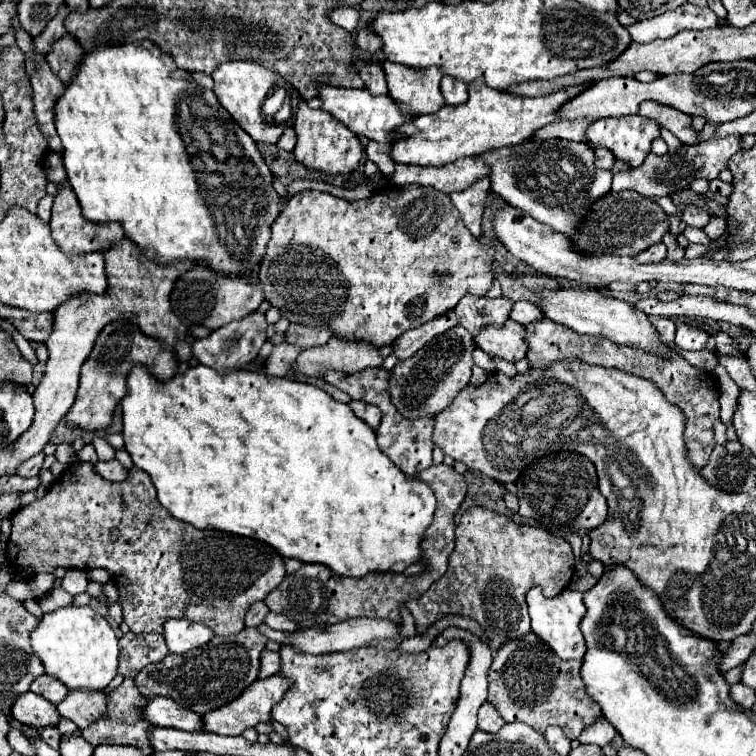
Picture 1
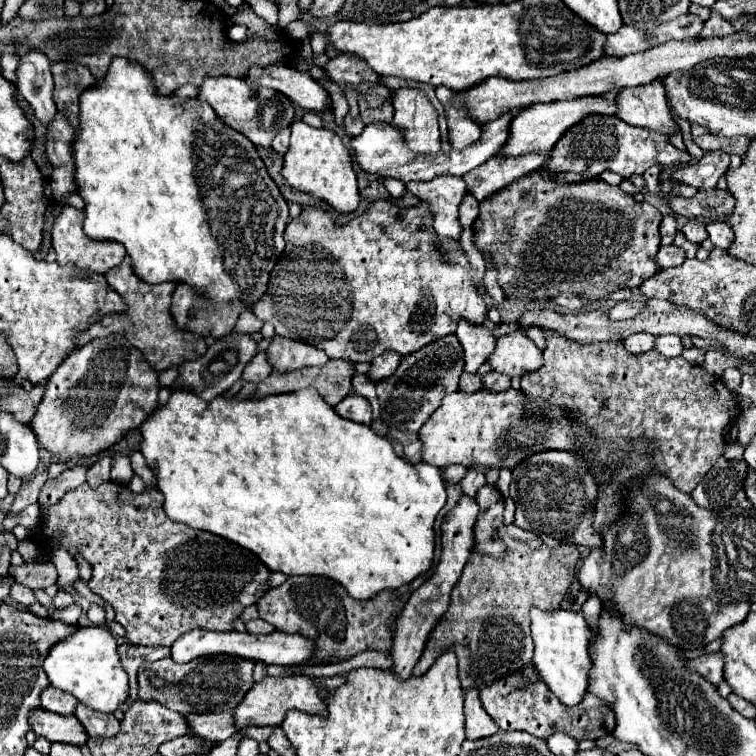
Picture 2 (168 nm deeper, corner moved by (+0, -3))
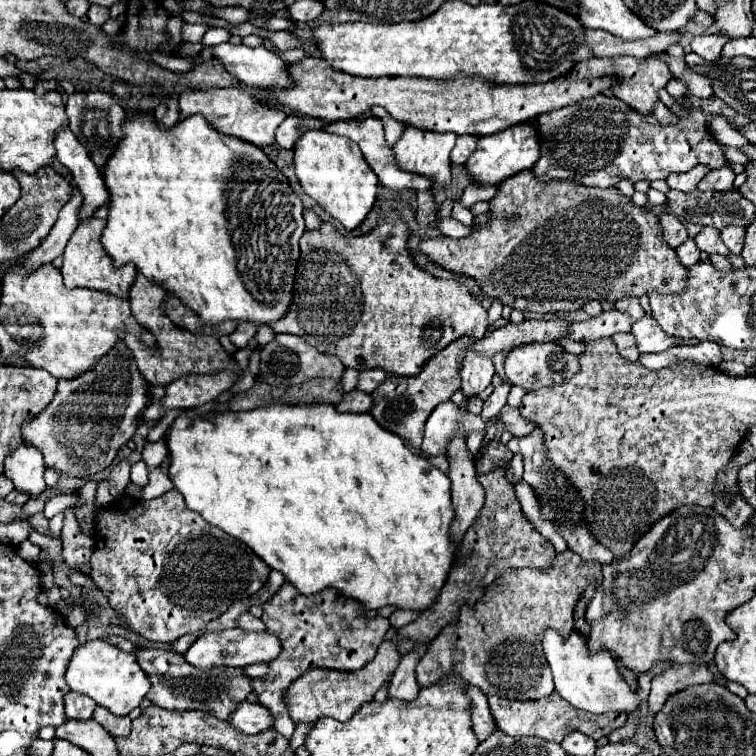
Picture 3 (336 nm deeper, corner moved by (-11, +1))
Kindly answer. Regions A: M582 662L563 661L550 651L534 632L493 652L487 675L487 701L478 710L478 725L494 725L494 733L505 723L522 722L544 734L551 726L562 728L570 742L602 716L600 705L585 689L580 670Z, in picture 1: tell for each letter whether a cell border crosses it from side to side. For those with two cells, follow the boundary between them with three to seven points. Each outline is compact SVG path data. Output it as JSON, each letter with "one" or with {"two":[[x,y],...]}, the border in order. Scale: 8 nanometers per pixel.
{"A":{"two":[[487,700],[495,711],[505,722]]}}

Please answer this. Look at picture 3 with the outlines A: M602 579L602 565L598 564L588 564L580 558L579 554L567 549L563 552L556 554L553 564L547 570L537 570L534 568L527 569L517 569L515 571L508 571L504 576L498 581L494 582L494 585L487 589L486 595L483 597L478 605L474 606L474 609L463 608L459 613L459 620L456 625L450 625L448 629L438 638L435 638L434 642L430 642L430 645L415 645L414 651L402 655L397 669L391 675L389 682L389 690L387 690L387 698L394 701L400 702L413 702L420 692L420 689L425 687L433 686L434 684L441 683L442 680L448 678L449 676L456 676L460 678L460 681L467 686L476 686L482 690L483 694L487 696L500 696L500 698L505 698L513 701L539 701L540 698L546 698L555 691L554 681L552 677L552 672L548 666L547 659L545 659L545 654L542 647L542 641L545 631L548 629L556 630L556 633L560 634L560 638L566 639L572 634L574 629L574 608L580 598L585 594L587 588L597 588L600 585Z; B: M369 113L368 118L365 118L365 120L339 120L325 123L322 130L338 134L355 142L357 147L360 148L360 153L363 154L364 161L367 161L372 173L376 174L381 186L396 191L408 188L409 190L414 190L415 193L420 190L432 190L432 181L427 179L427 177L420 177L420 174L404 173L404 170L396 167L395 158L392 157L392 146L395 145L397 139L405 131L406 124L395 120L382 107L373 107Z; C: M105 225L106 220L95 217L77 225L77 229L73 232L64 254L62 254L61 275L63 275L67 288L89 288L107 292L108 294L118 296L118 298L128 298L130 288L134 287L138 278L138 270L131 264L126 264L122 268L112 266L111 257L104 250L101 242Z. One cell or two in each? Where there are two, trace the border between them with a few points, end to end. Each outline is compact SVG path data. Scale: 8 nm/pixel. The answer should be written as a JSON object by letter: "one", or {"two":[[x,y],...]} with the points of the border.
{"A":{"two":[[427,646],[424,654],[415,666],[416,684],[420,688]]},"B":{"two":[[370,114],[374,115],[382,124],[383,140],[391,147]]},"C":"one"}

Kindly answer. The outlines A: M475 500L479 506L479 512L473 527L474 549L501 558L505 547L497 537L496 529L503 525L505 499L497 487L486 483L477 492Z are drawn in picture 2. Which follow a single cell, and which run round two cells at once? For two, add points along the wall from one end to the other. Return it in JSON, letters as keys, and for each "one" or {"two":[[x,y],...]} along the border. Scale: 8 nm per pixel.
{"A":"one"}

